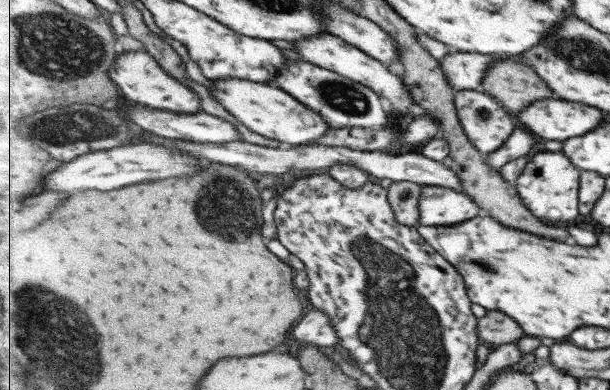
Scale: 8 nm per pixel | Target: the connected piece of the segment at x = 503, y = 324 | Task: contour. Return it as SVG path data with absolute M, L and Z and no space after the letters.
M491 310L479 319L478 337L487 346L509 344L524 336L523 328L503 312Z

